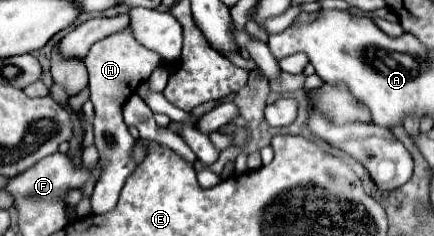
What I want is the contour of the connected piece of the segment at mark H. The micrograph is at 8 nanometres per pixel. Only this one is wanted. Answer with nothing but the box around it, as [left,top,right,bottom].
[84,31,161,215]

